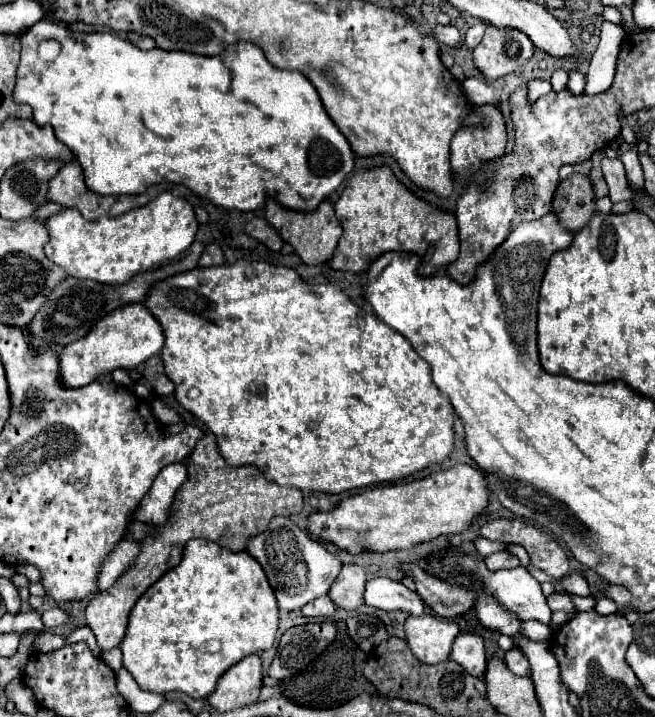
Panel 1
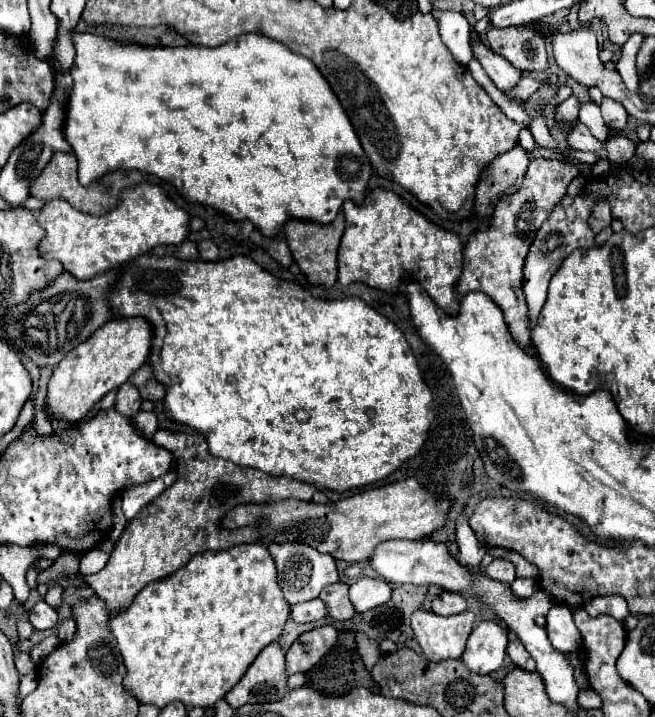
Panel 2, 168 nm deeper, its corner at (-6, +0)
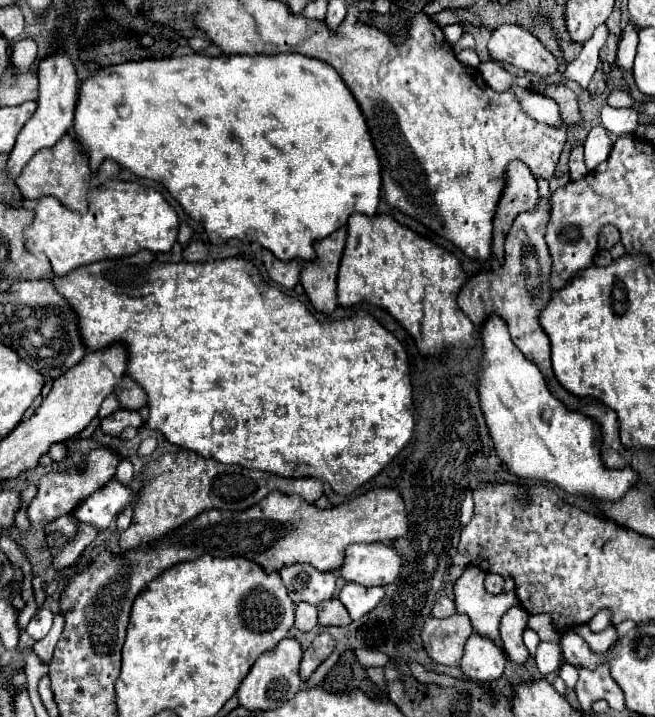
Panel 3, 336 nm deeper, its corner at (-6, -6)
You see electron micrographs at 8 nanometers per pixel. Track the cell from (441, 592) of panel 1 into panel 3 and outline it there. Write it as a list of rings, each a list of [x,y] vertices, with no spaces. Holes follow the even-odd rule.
[[[440,596],[438,602],[436,602],[434,608],[432,608],[432,616],[434,616],[434,618],[448,618],[448,616],[452,616],[452,614],[456,614],[456,604],[454,604],[454,600],[450,600],[448,596]]]

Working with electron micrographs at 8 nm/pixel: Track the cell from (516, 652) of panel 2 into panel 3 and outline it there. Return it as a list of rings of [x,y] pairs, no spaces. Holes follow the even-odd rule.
[[[516,604],[502,616],[502,622],[500,622],[500,638],[502,638],[504,652],[508,660],[516,666],[524,666],[530,660],[530,652],[522,642],[526,618],[528,618],[528,612],[524,612],[524,608]]]

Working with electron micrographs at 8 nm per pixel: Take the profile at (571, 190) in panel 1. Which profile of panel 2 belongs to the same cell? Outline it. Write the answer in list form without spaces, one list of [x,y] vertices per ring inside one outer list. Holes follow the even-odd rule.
[[[598,202],[592,210],[592,216],[590,216],[590,226],[592,226],[592,232],[598,234],[602,232],[604,228],[608,228],[612,222],[612,214],[610,214],[610,206],[608,202]]]

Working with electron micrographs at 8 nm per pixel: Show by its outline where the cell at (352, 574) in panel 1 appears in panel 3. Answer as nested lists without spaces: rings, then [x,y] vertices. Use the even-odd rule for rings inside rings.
[[[332,598],[324,600],[324,604],[318,604],[318,622],[322,626],[348,626],[352,620],[344,604],[338,598]]]

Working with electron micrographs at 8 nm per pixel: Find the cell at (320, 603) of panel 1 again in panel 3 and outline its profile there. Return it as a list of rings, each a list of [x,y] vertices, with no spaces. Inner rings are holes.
[[[306,602],[296,604],[296,624],[294,626],[302,632],[308,632],[316,624],[318,624],[318,608],[312,604],[306,604]]]

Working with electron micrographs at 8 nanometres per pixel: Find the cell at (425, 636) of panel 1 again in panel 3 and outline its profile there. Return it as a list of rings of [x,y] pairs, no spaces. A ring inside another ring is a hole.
[[[454,614],[446,620],[428,618],[422,628],[422,644],[436,664],[458,666],[470,634],[472,624],[466,614]]]

